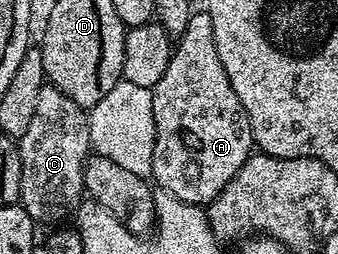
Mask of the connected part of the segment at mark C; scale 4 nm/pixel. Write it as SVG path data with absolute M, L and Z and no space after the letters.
M45 85L37 95L33 120L18 143L21 151L19 204L39 225L70 214L82 200L83 167L91 153L90 122L86 112L55 86Z

